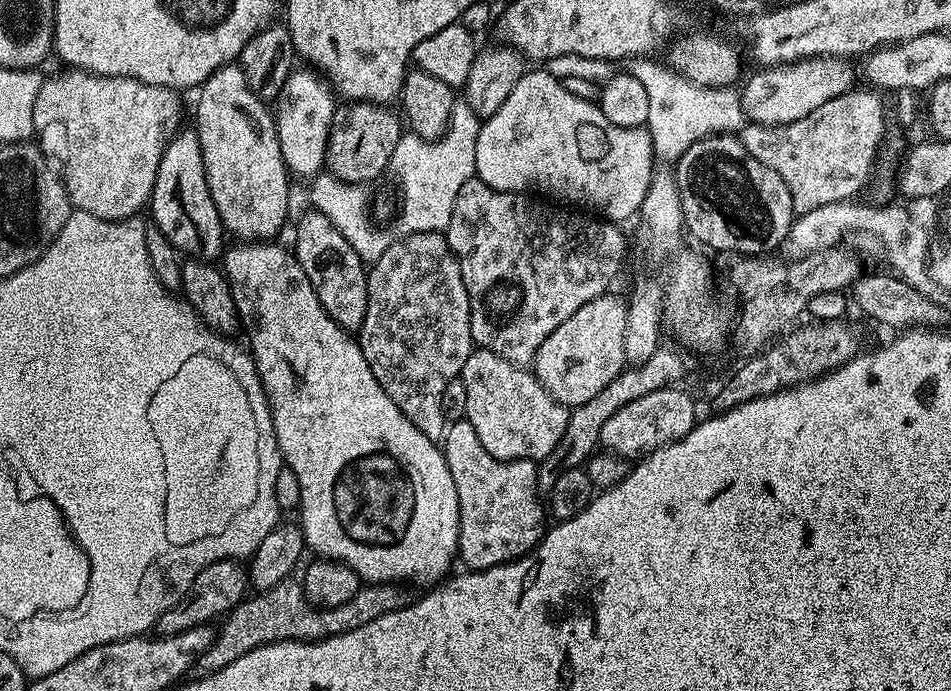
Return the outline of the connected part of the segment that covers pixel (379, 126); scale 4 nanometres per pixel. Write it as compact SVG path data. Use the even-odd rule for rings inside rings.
M350 100L337 107L330 122L330 134L326 142L324 168L334 178L351 184L371 185L371 180L389 171L394 146L402 135L402 120L392 113L386 104L371 104L368 100Z

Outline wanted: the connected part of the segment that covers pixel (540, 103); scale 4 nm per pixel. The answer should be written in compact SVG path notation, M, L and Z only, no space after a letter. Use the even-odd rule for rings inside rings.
M547 70L525 71L498 114L481 123L478 146L474 146L475 179L503 192L543 194L553 201L591 210L605 220L633 219L646 198L654 171L647 127L614 126L602 114L599 103L591 104L568 88Z

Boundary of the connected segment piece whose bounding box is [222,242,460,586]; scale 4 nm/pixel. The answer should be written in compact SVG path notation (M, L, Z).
M236 242L236 244L227 249L223 253L222 271L225 278L228 279L228 285L230 286L230 294L234 294L234 306L236 307L236 313L240 316L240 322L243 331L248 331L248 341L246 341L247 347L250 349L252 354L252 362L256 366L256 372L260 375L260 384L264 388L264 396L268 400L268 409L272 415L272 425L274 426L274 434L276 435L276 441L280 447L280 454L283 463L290 470L294 470L295 476L298 478L298 486L302 486L302 498L300 499L300 506L298 509L298 523L302 531L304 531L304 542L309 549L312 548L316 551L317 557L326 560L337 560L339 564L345 564L350 566L350 570L354 570L359 574L361 581L370 584L390 584L393 582L403 582L408 586L417 586L416 584L428 584L424 586L435 586L445 579L453 571L452 560L457 559L458 556L458 534L460 533L460 511L458 510L458 490L454 490L454 478L450 478L450 466L446 466L446 458L444 457L441 445L437 441L426 438L426 434L422 434L422 430L418 430L418 426L414 426L414 422L410 422L410 418L406 418L406 414L402 414L402 410L398 410L398 406L394 406L394 402L390 398L390 394L386 394L386 390L382 390L382 386L378 386L378 378L374 378L374 370L370 370L370 362L366 362L366 354L362 354L360 349L360 341L355 335L349 334L345 331L341 325L338 324L326 312L321 302L318 300L318 295L315 294L314 288L310 284L310 279L306 276L306 271L299 265L296 260L296 255L292 250L283 248L282 245L276 244L280 242Z

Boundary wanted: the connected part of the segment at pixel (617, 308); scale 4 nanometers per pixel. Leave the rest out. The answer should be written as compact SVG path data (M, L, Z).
M609 290L604 295L586 302L575 314L570 314L542 346L538 346L538 354L534 361L534 375L541 386L548 391L558 403L574 409L582 402L590 402L594 394L598 394L618 378L618 374L626 367L626 314L628 313L628 301L622 295L615 296L615 291Z

